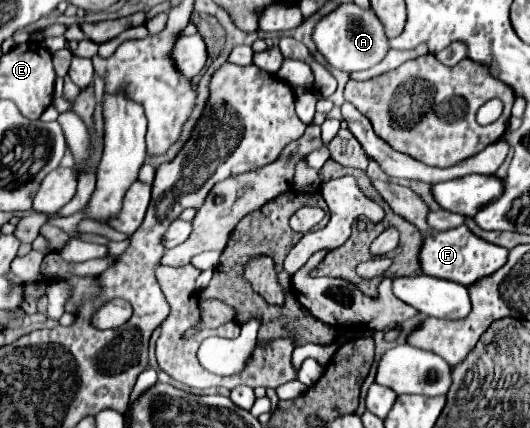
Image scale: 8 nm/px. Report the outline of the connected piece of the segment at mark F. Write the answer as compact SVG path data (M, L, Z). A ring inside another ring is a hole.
M458 226L452 230L432 232L424 236L424 244L420 248L420 268L422 268L422 274L426 276L452 280L462 286L470 286L476 280L496 272L506 262L506 256L508 256L506 248L500 248L482 238L476 238L466 226Z

